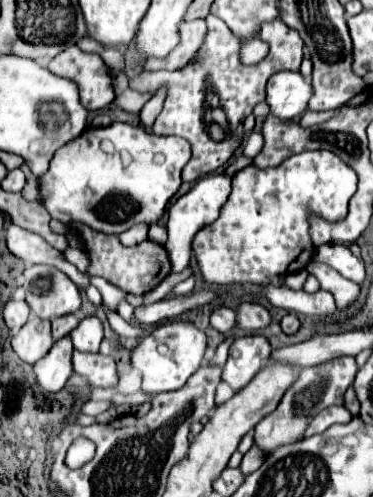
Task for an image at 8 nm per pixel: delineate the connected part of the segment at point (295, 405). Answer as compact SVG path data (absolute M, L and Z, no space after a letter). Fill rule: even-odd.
M337 358L333 362L301 370L297 382L285 392L285 398L281 398L279 406L255 426L255 446L263 454L269 454L281 446L303 440L303 434L311 420L315 418L315 414L319 414L327 406L343 406L343 394L353 384L355 374L357 374L355 358Z

